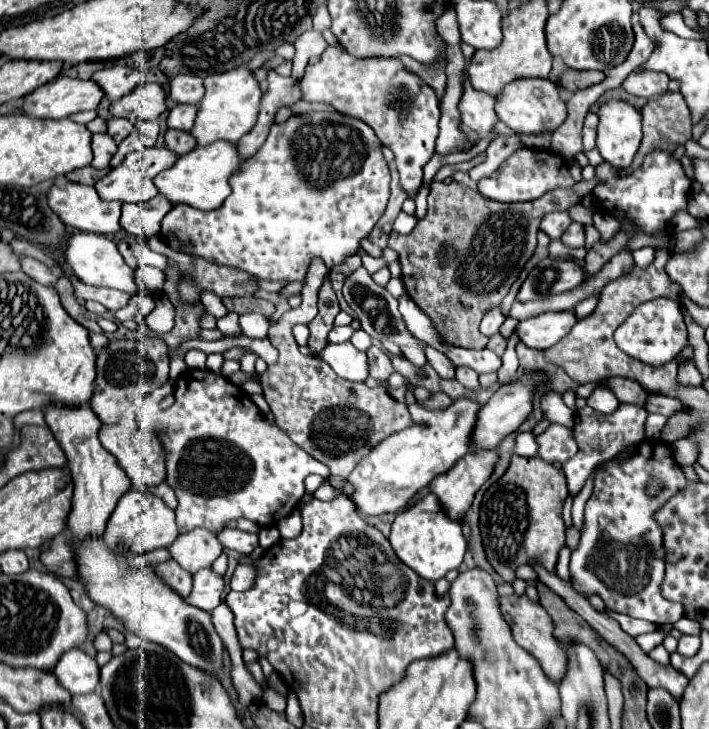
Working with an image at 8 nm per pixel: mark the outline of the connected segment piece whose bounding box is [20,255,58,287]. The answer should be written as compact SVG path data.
M20 255L20 259L22 259L22 271L28 277L32 277L34 281L38 281L38 283L42 283L46 287L54 287L56 285L58 277L44 263L40 263L40 261L32 259L32 257L26 257L26 255Z

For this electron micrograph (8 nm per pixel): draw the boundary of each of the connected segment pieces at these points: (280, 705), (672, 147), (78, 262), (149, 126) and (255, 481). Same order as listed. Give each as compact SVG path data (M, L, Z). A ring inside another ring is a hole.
M266 687L264 689L264 703L272 709L272 711L284 711L286 709L286 697L284 695L280 695L280 693L276 693L274 689L270 689L270 687Z
M662 93L656 99L650 99L644 109L642 109L642 127L644 127L644 139L642 145L634 157L634 163L628 169L622 169L620 175L630 175L632 171L636 171L644 157L654 151L654 149L662 149L662 151L676 151L678 145L684 145L688 139L692 139L692 113L684 101L684 97L680 97L680 93Z
M74 233L74 235L70 235L66 241L66 249L64 249L64 261L74 271L74 275L88 285L112 287L112 289L126 291L130 295L140 291L136 277L134 277L134 269L130 269L124 263L122 255L116 249L116 243L104 235L96 235L96 233Z
M138 121L136 129L138 129L138 135L144 141L144 145L154 147L154 143L158 139L158 123L156 121Z
M188 369L176 379L174 399L176 401L170 409L158 413L156 427L164 431L160 433L160 443L166 451L166 483L178 497L178 533L188 533L196 527L218 533L228 521L240 517L250 519L262 527L276 525L298 507L302 495L306 493L306 475L330 475L328 467L316 463L314 457L308 457L308 453L298 449L298 445L292 445L292 439L266 419L266 415L252 403L250 395L224 375L216 375L206 369Z

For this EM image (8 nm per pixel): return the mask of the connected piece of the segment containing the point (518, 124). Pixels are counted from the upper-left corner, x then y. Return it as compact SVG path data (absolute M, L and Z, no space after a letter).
M514 79L504 87L504 91L496 97L496 115L510 129L518 133L538 135L546 129L558 129L566 119L566 103L562 101L560 89L550 79Z

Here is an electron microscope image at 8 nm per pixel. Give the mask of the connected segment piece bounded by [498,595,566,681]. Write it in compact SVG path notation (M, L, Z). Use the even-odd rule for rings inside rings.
M526 595L500 597L498 603L500 603L500 611L502 611L506 623L512 629L516 643L538 659L544 673L548 673L548 677L552 681L560 681L564 675L564 669L566 669L566 657L564 657L564 651L560 649L558 641L552 637L552 619L548 617L548 613L544 613L544 607L540 603L530 601Z

